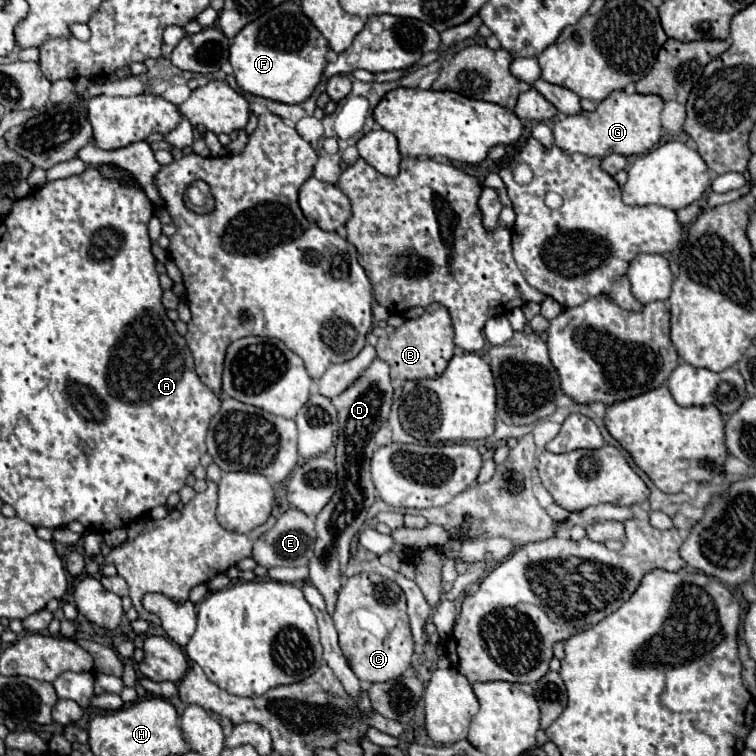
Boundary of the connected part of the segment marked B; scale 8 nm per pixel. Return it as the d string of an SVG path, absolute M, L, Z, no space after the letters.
M430 304L420 318L406 320L406 324L396 328L392 336L388 334L378 338L376 352L382 360L390 364L392 378L420 380L442 376L450 358L454 356L454 328L448 308L444 308L442 304Z

